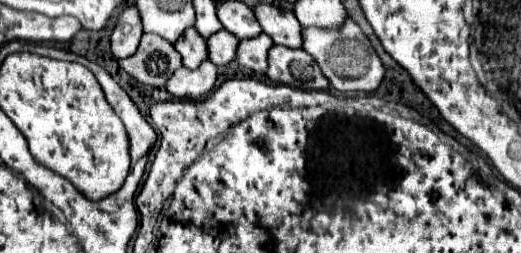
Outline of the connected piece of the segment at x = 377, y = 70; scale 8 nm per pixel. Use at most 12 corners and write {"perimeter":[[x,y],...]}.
{"perimeter":[[360,26],[304,28],[304,50],[340,92],[376,90],[384,66]]}

